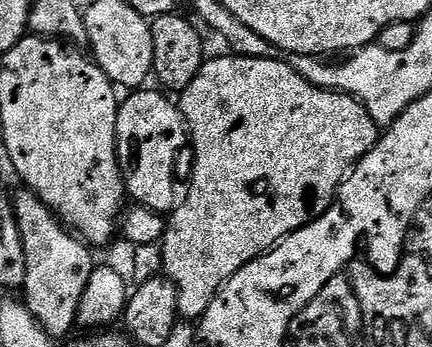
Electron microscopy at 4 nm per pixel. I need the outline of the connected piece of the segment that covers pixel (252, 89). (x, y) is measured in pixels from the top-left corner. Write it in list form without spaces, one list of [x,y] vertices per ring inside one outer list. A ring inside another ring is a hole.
[[[224,54],[225,56],[217,56],[206,59],[201,65],[199,74],[195,74],[195,78],[191,78],[191,82],[186,88],[180,89],[179,96],[179,107],[181,109],[181,115],[185,118],[185,127],[187,129],[188,139],[191,141],[191,148],[193,144],[193,177],[189,180],[189,193],[185,196],[185,201],[178,203],[174,207],[171,215],[168,217],[165,226],[165,235],[161,237],[159,245],[162,252],[163,272],[168,280],[173,283],[175,290],[177,291],[177,310],[178,313],[186,321],[197,322],[200,321],[202,314],[207,310],[207,306],[211,306],[214,296],[221,291],[221,287],[227,283],[233,275],[238,272],[240,268],[244,266],[245,260],[257,253],[258,249],[265,248],[266,244],[272,244],[273,240],[277,239],[283,232],[289,231],[291,228],[296,228],[299,224],[305,223],[305,220],[312,222],[309,216],[313,215],[313,212],[323,204],[324,199],[328,199],[329,192],[333,191],[333,186],[337,182],[337,177],[343,175],[345,172],[349,172],[352,169],[354,163],[361,159],[370,152],[377,144],[379,139],[379,125],[377,125],[371,118],[371,114],[367,114],[367,110],[360,102],[355,99],[354,96],[349,96],[345,92],[332,92],[329,88],[317,88],[311,82],[307,82],[307,78],[303,78],[303,74],[299,74],[295,70],[291,70],[291,66],[287,66],[287,62],[282,60],[272,60],[271,58],[251,58],[250,56],[238,56],[236,54]]]

